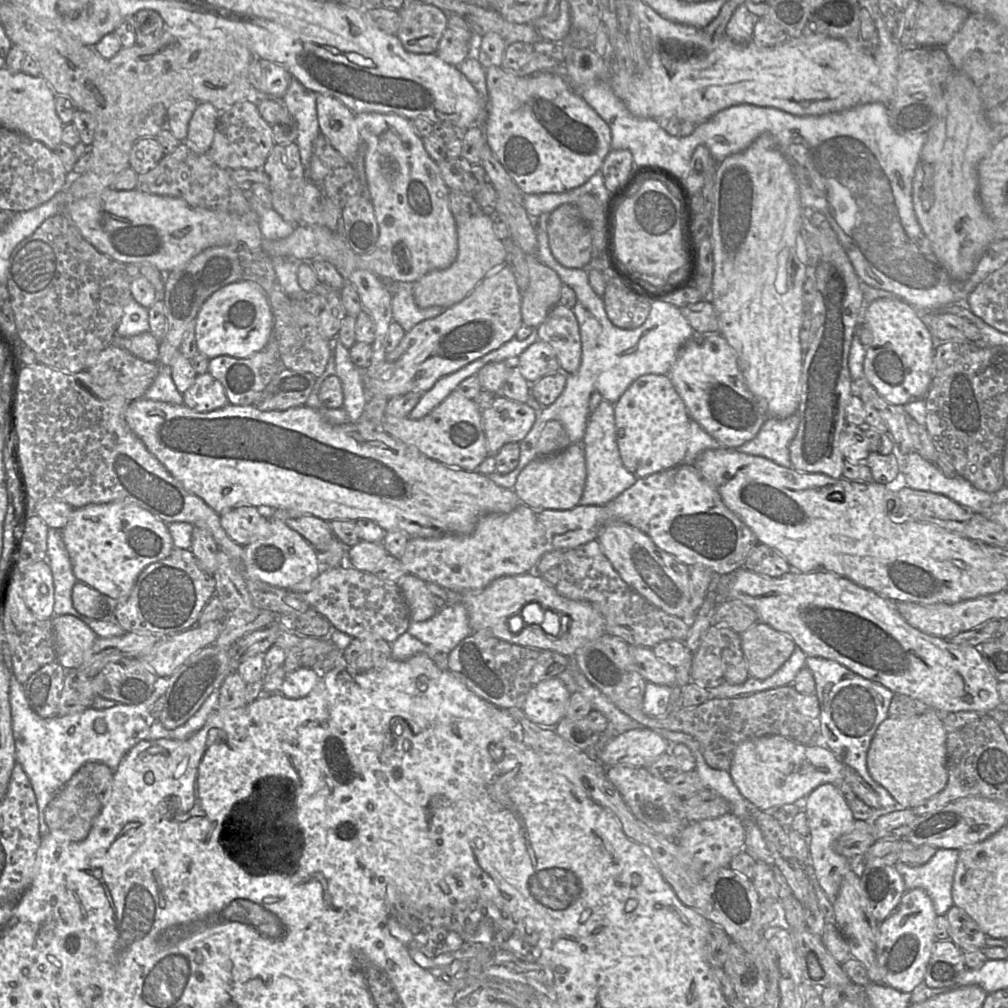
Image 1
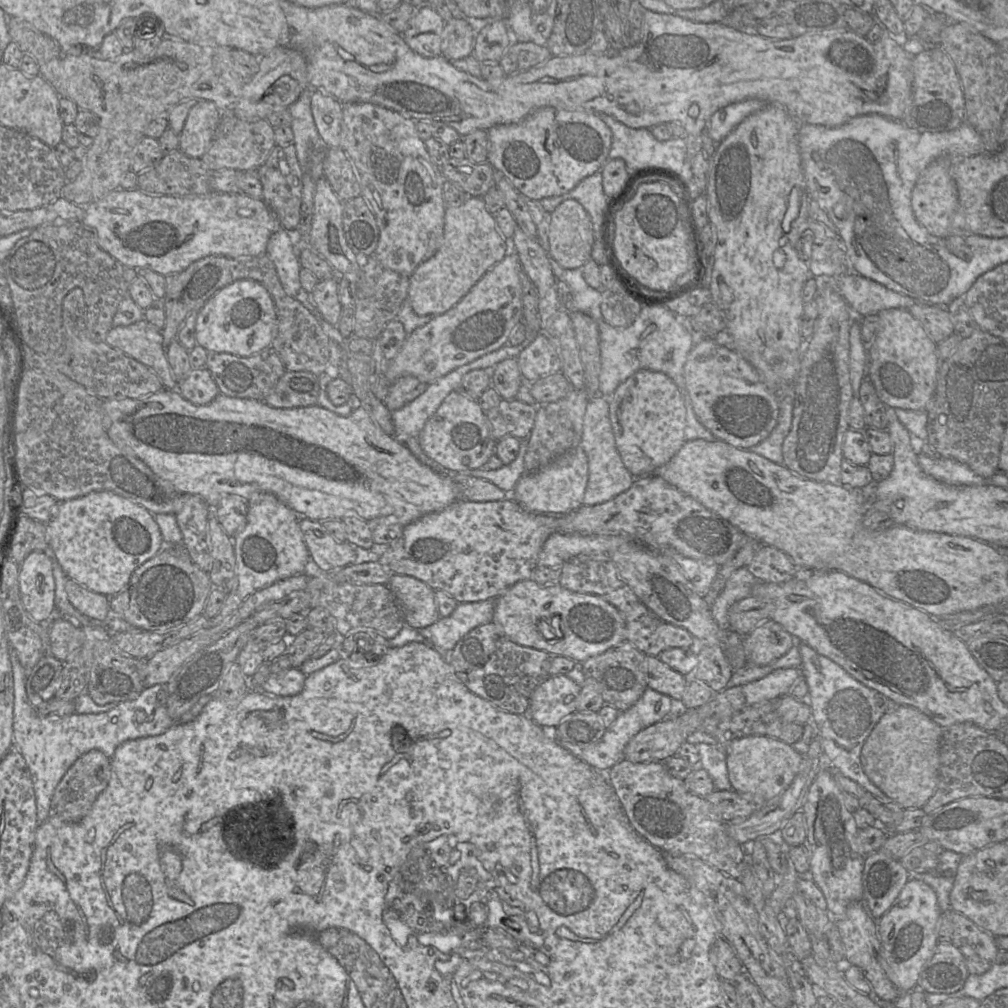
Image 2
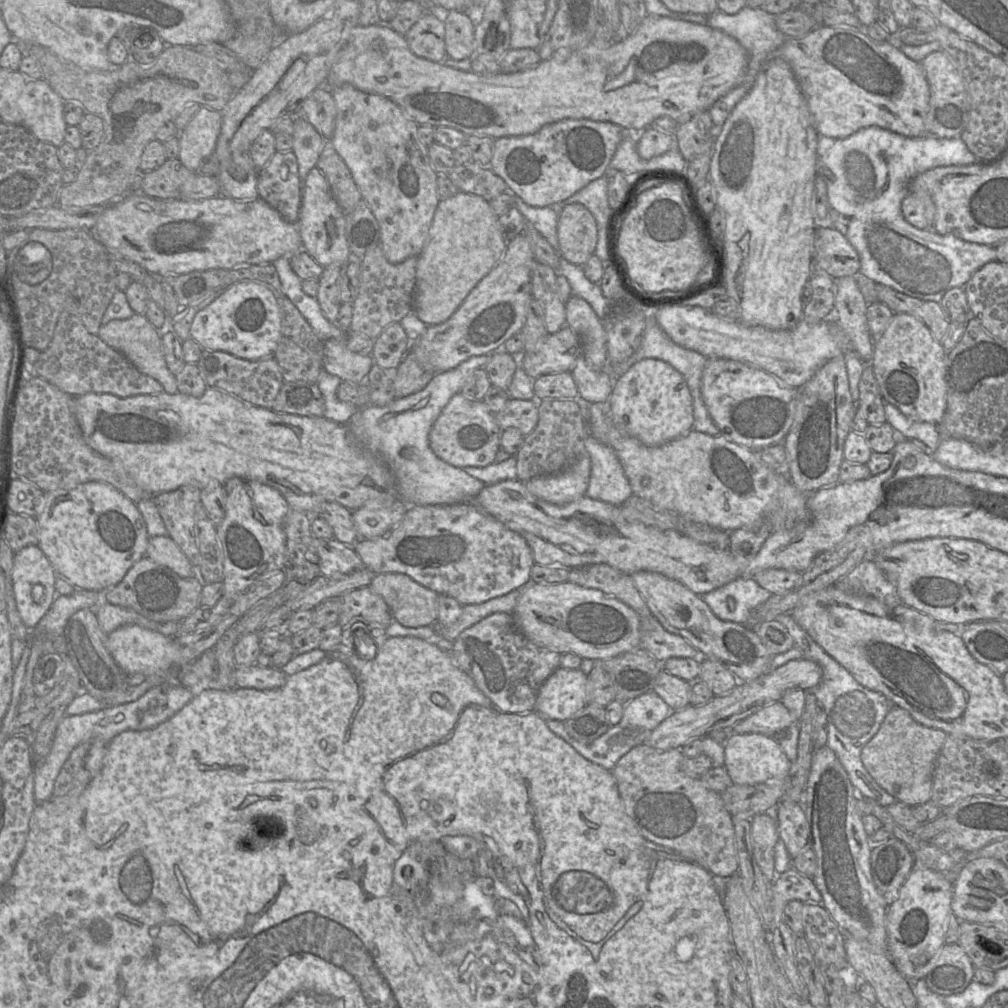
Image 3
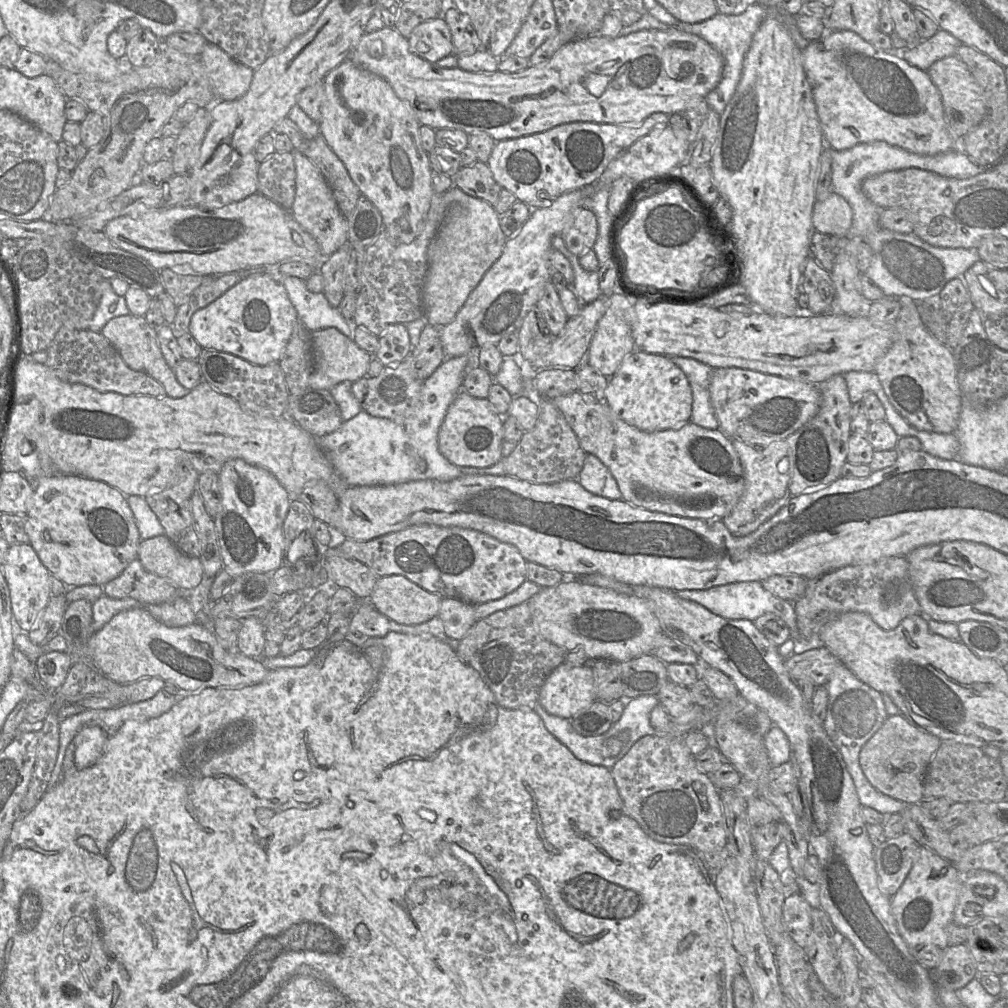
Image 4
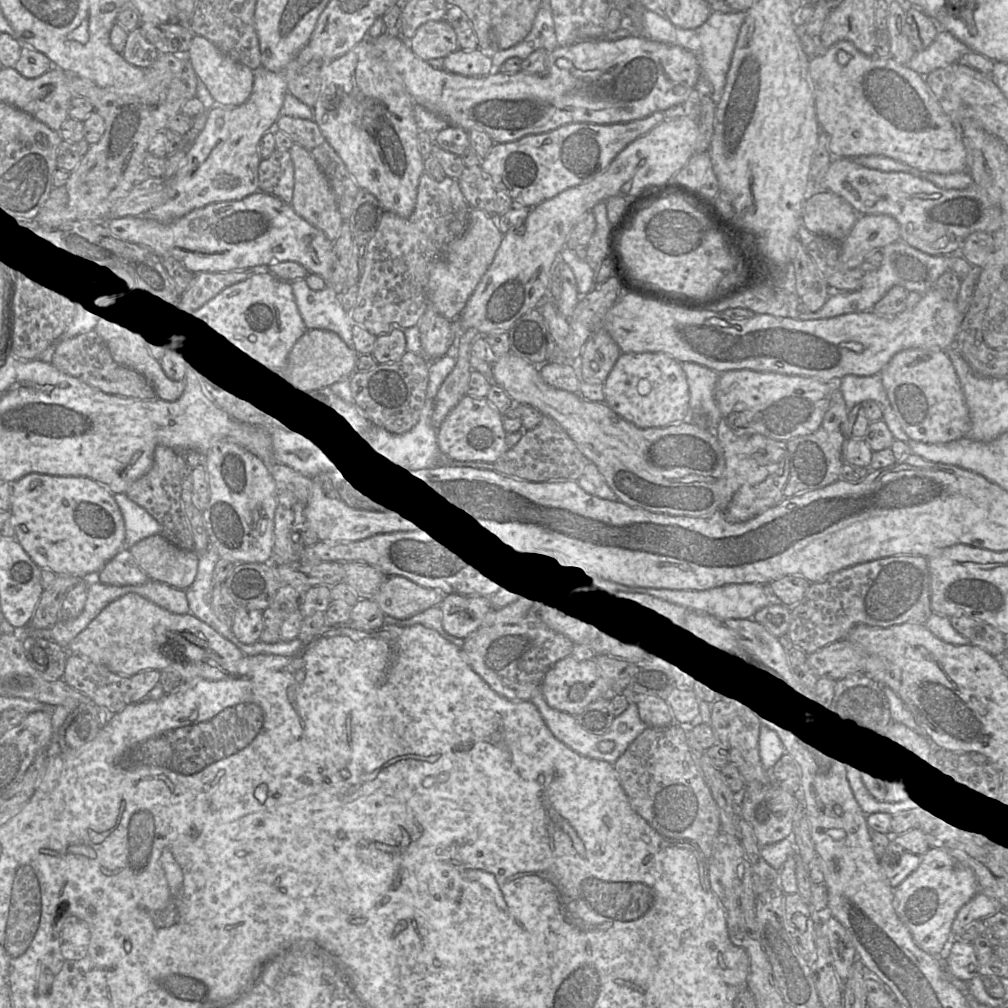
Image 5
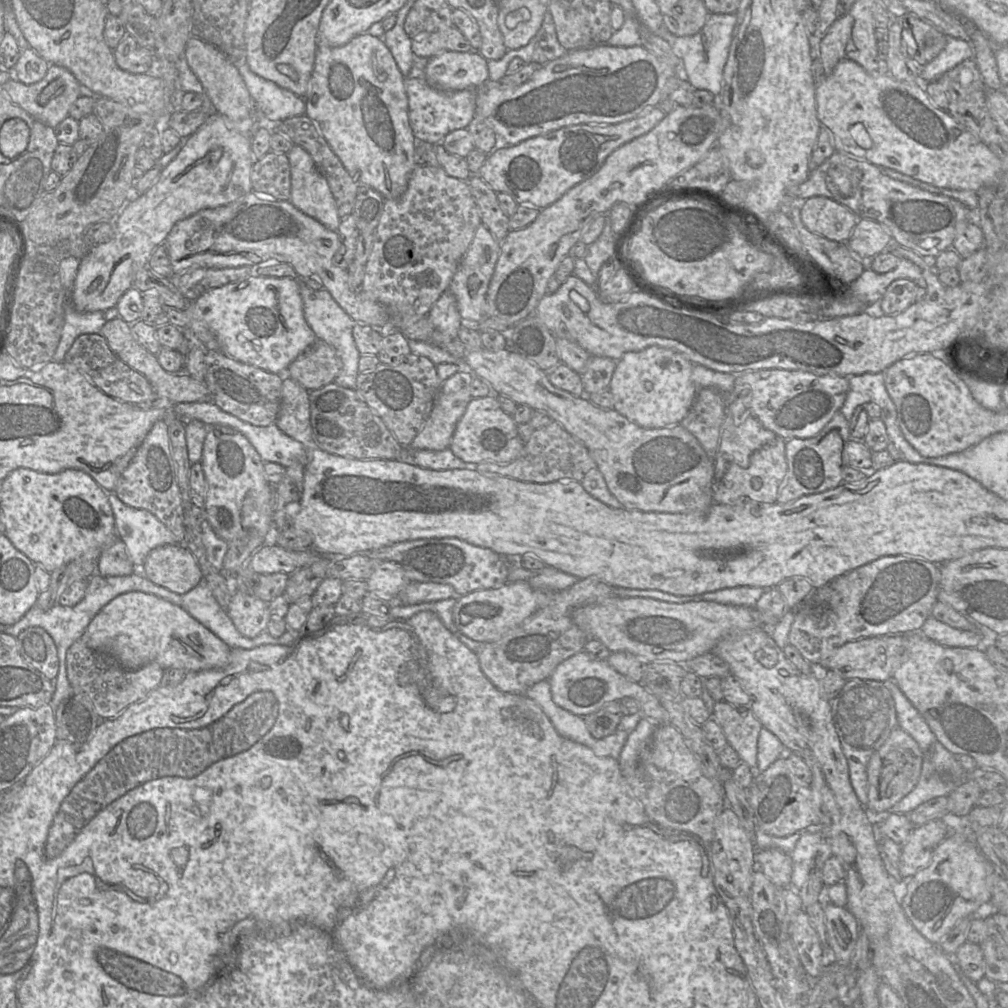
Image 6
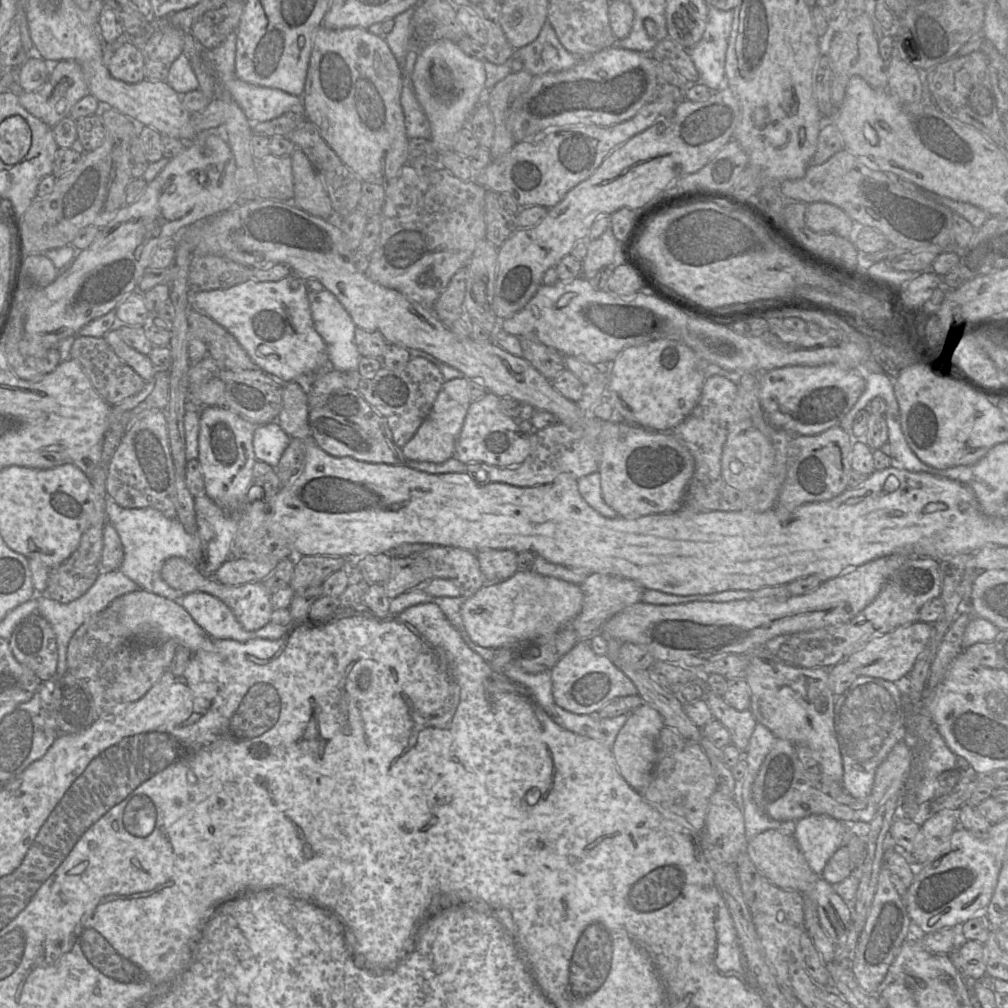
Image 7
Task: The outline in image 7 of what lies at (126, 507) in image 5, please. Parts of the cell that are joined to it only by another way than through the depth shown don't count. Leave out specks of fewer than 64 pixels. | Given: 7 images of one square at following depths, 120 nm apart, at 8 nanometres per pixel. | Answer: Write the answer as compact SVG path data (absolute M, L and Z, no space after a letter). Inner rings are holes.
M106 493L105 500L106 519L116 529L124 549L124 558L119 570L134 581L139 589L154 593L170 600L179 601L184 593L170 587L161 577L161 569L163 563L170 557L181 557L194 564L201 571L210 563L212 557L207 551L207 540L203 540L200 536L200 529L197 522L197 532L195 534L188 533L181 522L177 519L167 518L162 512L155 508L124 508L118 505L115 500Z

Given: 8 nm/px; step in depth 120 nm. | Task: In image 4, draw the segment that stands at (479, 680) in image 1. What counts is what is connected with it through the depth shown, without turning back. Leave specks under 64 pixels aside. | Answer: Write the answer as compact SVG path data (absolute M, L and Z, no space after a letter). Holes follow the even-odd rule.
M527 601L477 620L466 635L459 640L456 650L459 658L480 674L493 692L498 704L507 709L534 709L544 681L555 668L566 661L567 652L539 634L533 621L530 603Z

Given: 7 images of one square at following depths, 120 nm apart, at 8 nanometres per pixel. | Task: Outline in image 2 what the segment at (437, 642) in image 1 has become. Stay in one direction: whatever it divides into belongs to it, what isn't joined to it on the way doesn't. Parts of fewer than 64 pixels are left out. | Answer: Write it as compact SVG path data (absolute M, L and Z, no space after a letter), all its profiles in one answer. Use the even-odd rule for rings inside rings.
M495 598L458 603L449 616L440 617L433 624L416 630L435 645L451 651L469 631L491 622L494 609Z

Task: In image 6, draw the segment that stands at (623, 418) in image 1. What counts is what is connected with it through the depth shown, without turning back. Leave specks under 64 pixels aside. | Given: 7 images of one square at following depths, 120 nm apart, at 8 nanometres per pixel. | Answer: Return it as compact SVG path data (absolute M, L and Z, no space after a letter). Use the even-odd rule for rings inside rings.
M659 346L626 352L617 361L608 387L613 409L644 428L679 425L697 396L692 368L693 364L683 355Z

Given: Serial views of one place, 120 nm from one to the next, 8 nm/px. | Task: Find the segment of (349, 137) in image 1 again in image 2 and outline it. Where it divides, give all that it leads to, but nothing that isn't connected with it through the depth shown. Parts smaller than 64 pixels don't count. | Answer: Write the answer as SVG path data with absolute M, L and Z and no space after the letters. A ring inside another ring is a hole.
M311 90L310 107L317 131L326 149L340 148L342 104L321 90Z

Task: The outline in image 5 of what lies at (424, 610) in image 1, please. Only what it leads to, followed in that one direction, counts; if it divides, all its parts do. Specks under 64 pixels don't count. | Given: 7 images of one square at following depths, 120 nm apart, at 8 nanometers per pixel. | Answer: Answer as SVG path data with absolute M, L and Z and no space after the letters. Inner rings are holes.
M389 576L374 596L382 611L397 619L408 619L439 605L445 595L403 577Z

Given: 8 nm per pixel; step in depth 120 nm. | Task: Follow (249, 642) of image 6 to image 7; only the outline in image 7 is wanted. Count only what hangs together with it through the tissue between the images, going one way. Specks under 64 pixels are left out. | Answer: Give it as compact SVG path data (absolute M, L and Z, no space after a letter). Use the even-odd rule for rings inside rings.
M201 591L185 594L179 602L211 639L232 639L239 642L255 638L276 640L289 628L269 622L258 630L247 631L223 601Z

